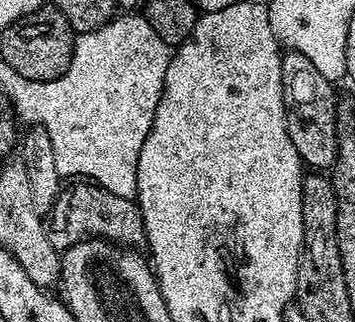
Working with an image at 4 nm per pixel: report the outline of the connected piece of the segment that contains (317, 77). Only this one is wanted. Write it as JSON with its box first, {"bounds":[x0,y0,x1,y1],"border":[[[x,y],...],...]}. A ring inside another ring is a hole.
{"bounds":[281,52,337,172],"border":[[[287,52],[283,54],[281,64],[281,84],[287,109],[289,140],[293,140],[293,148],[297,148],[300,160],[308,167],[319,172],[330,171],[337,156],[337,97],[331,87],[334,86],[332,79],[321,76],[321,72],[313,68],[305,55]]]}

